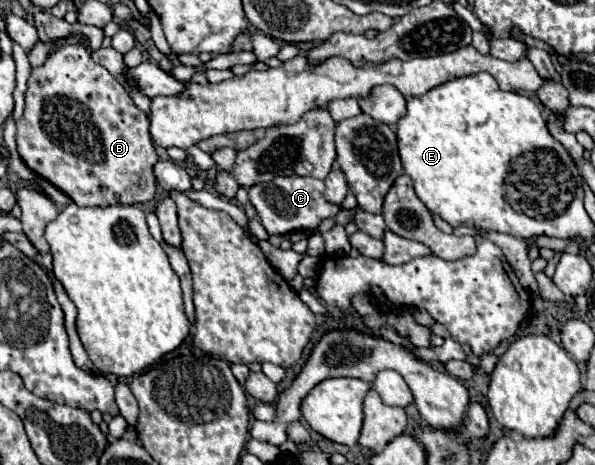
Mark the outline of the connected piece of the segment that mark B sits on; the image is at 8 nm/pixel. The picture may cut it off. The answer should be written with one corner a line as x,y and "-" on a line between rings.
60,46
46,58
42,66
32,68
28,76
28,88
24,92
24,102
24,114
16,122
18,154
34,174
62,190
74,200
74,204
142,204
154,198
156,178
152,174
152,166
158,162
158,154
148,132
148,116
134,106
130,94
106,68
94,64
90,52
84,46

